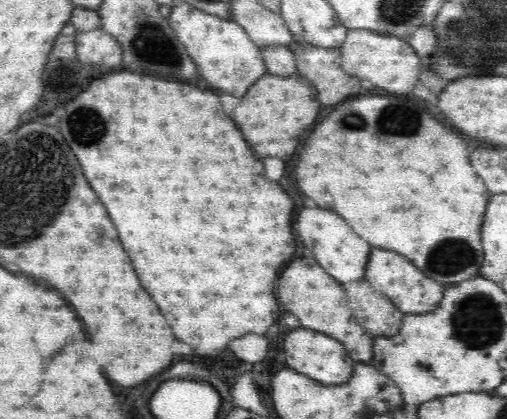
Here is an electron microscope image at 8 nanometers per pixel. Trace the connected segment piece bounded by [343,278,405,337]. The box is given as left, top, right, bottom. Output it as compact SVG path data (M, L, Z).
M365 278L346 283L343 287L351 313L373 337L391 337L399 332L405 313Z

